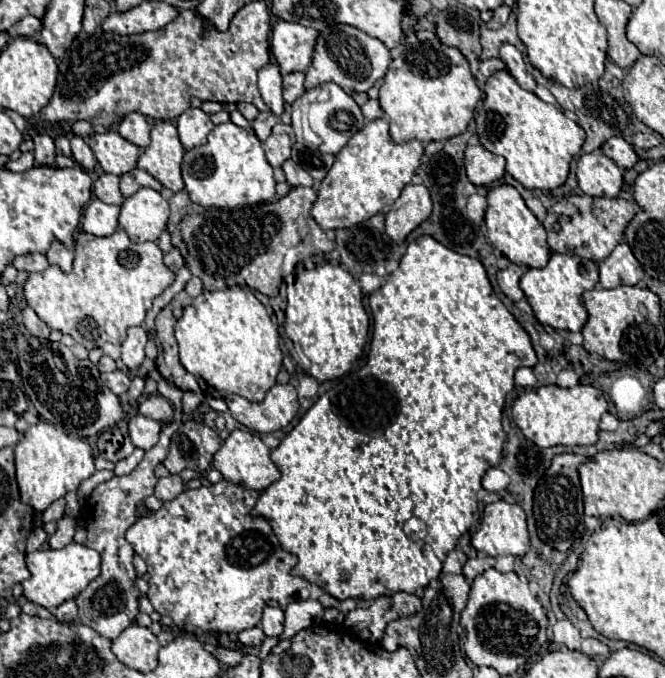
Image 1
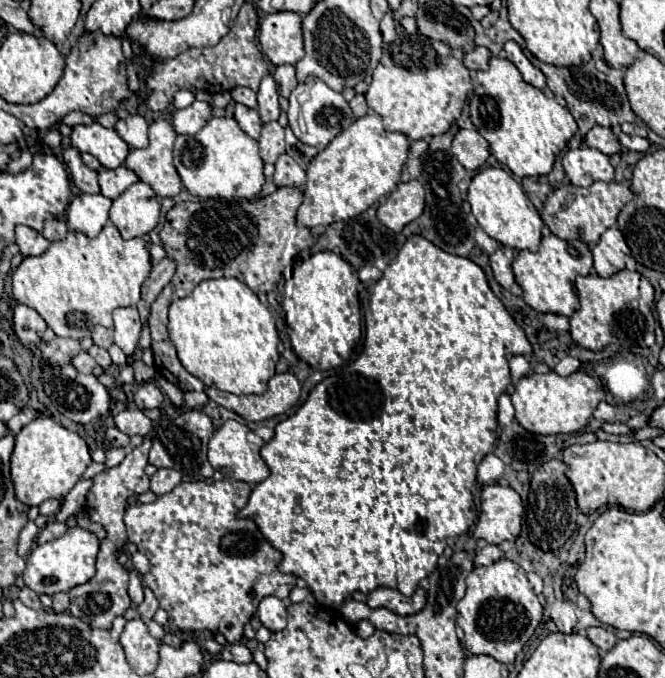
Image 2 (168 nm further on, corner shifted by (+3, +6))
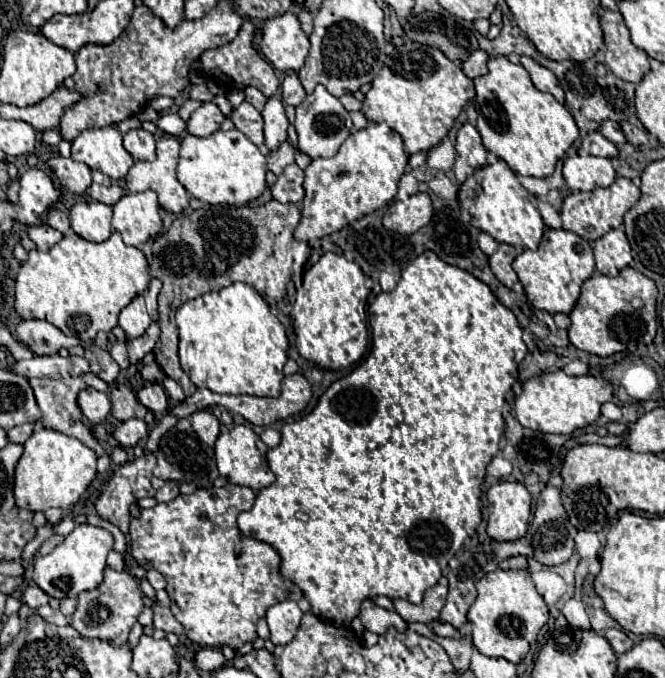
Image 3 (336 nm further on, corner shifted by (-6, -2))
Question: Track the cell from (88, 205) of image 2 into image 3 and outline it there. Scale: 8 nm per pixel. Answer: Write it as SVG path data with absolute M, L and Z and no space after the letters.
M81 200L71 208L71 228L89 242L105 242L111 236L111 206L95 200Z

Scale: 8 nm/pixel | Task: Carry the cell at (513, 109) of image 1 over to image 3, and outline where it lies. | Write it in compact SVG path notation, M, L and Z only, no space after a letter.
M505 56L489 58L489 72L473 80L477 104L477 130L483 146L509 164L521 176L551 176L559 158L579 136L579 128L571 112L559 104L549 92L541 92L531 84L529 72L521 64L509 62Z

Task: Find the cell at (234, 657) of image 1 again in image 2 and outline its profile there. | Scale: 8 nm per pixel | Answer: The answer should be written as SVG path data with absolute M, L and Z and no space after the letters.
M226 644L220 656L232 662L252 662L252 652L244 644Z

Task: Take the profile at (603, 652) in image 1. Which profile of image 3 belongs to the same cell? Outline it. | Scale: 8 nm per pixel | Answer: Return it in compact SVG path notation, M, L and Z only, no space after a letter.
M607 628L607 630L603 630L601 634L609 640L609 644L613 646L613 650L615 650L617 654L623 654L623 652L627 652L627 650L633 648L633 640L631 640L623 630Z

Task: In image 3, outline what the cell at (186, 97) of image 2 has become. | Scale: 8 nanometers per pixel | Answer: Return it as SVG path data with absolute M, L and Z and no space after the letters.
M163 114L163 116L159 118L157 126L159 126L163 132L171 134L171 136L181 136L181 134L185 132L187 124L183 122L177 114Z

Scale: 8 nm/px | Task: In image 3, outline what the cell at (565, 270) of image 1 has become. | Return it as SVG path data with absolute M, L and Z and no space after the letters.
M545 228L541 244L537 250L523 250L515 260L513 260L513 270L519 276L519 282L525 288L525 294L529 302L539 308L547 310L551 314L563 312L569 314L573 310L573 304L577 302L579 296L579 286L595 274L595 260L593 260L593 250L591 242L583 240L575 232L569 230L553 230Z

